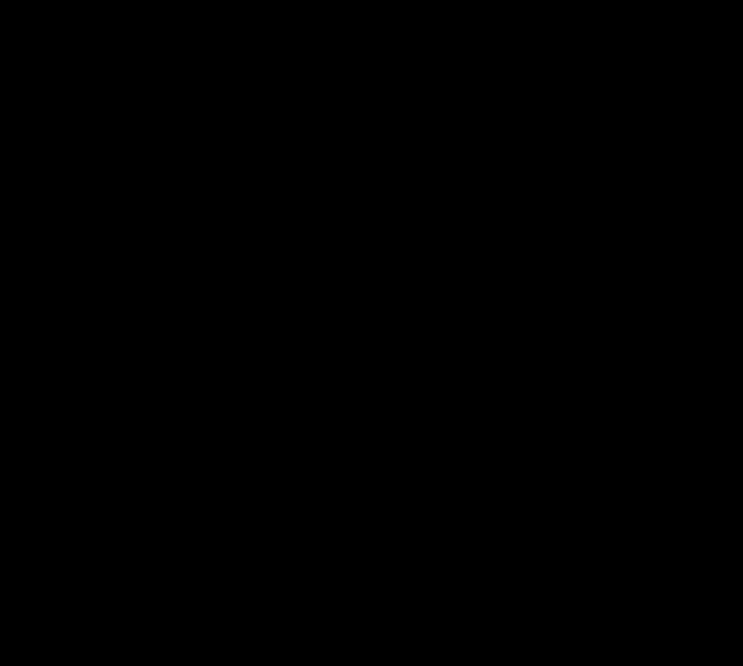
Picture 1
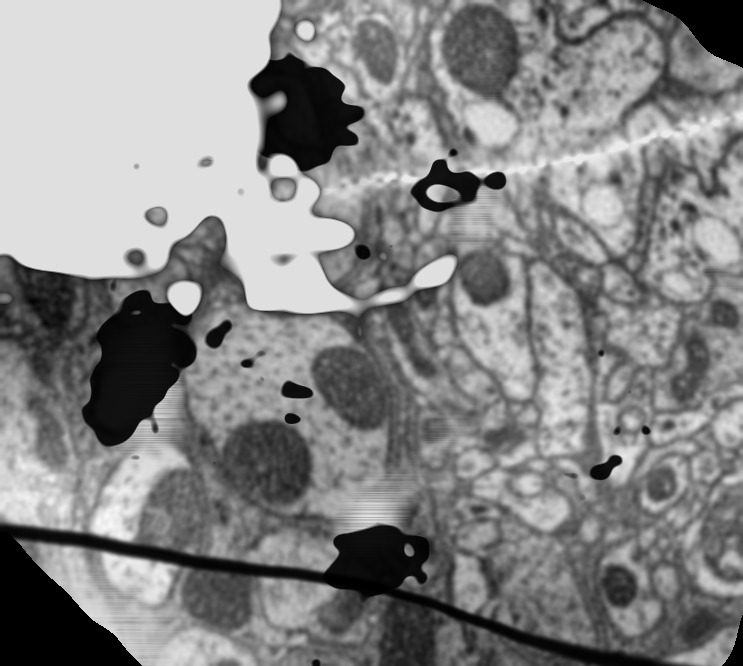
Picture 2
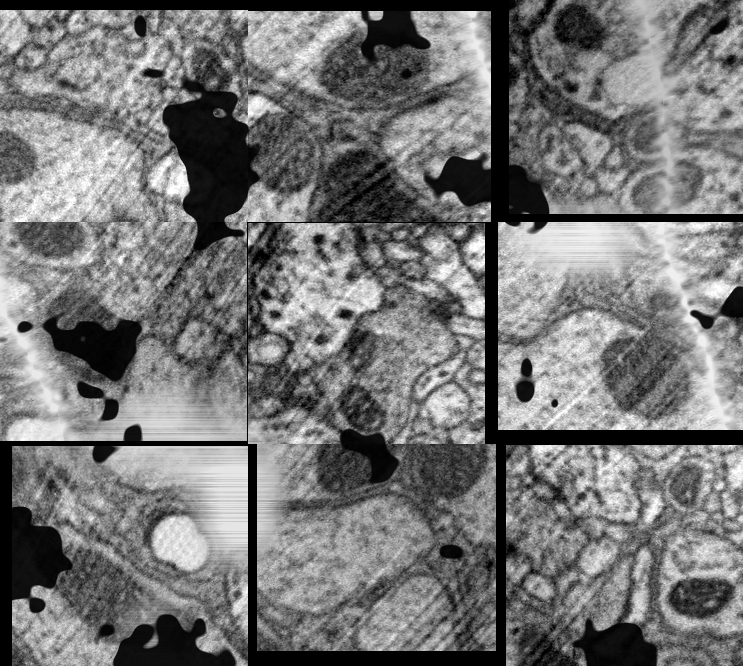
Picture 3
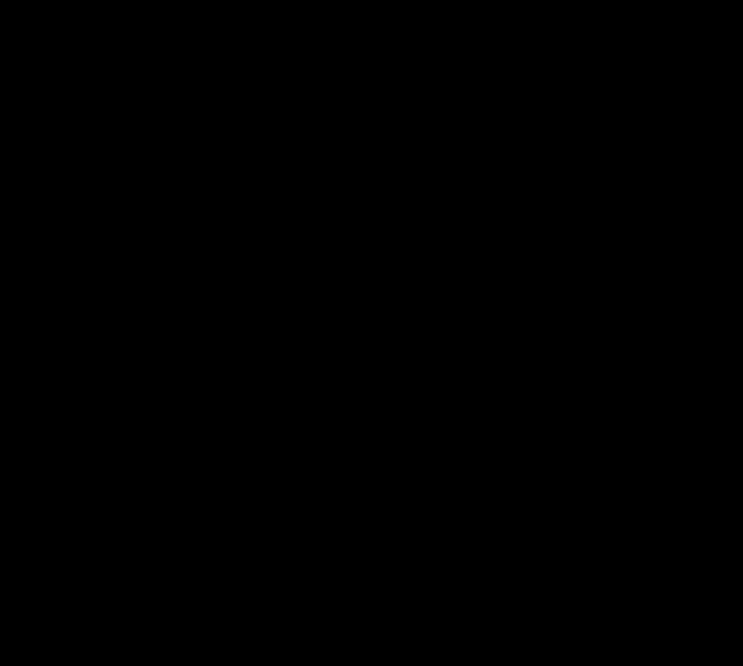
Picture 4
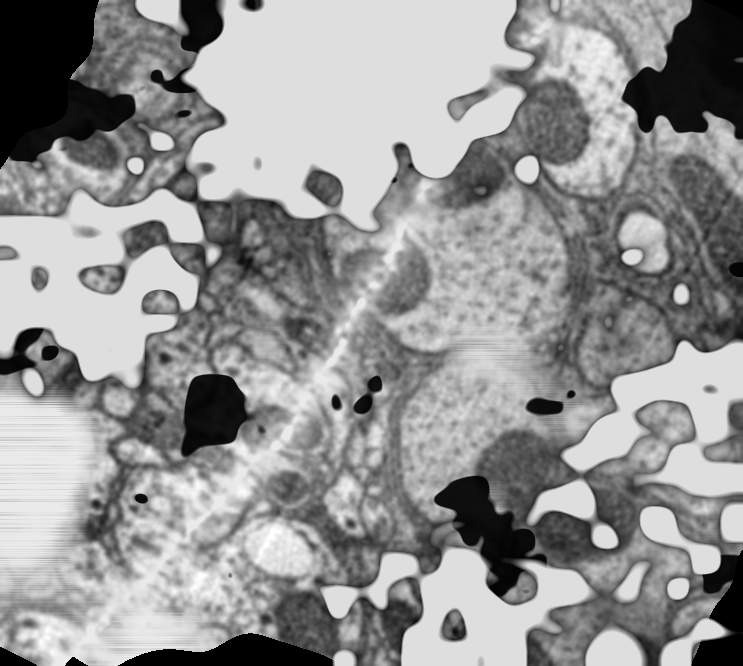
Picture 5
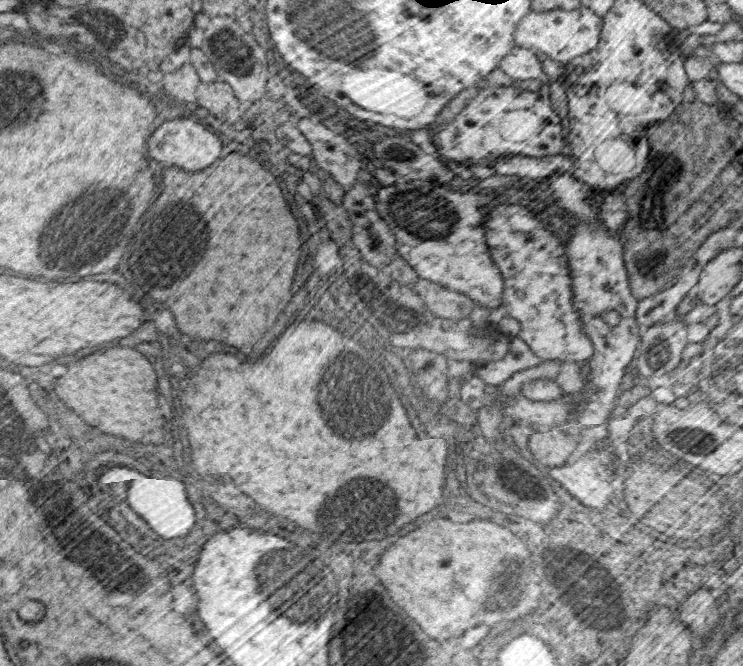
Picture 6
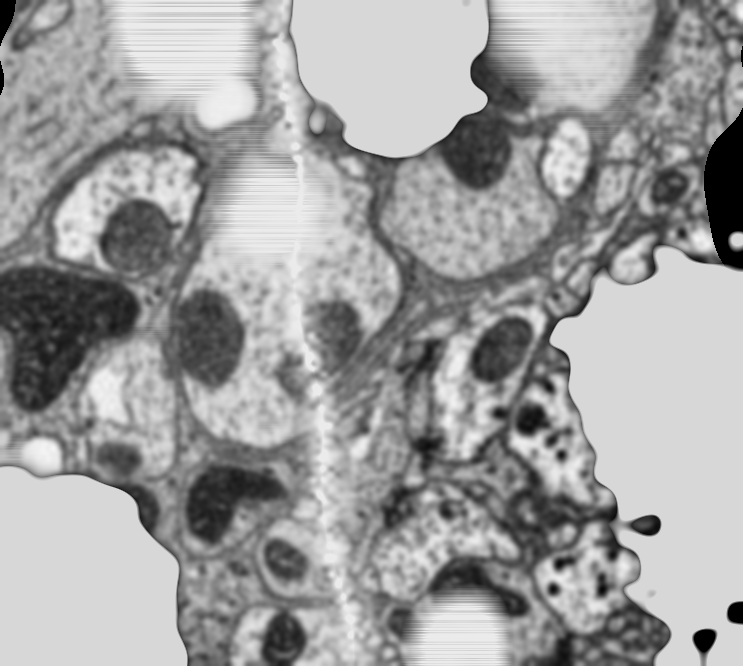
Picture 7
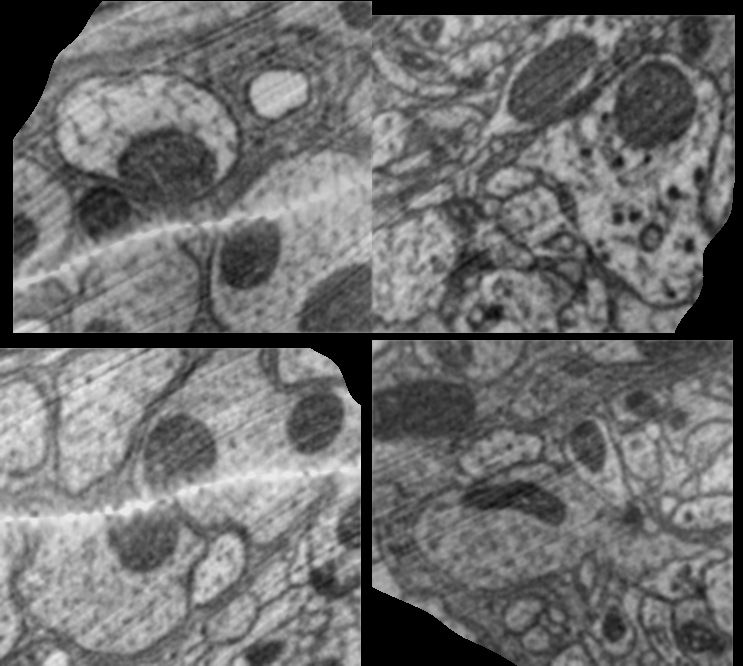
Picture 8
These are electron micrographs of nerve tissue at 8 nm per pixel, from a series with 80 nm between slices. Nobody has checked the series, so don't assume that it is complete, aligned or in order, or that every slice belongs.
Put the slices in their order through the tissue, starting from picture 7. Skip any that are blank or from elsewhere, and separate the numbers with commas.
7, 3, 5, 6, 2, 8

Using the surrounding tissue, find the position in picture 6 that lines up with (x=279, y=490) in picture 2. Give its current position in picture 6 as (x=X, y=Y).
(x=379, y=527)

